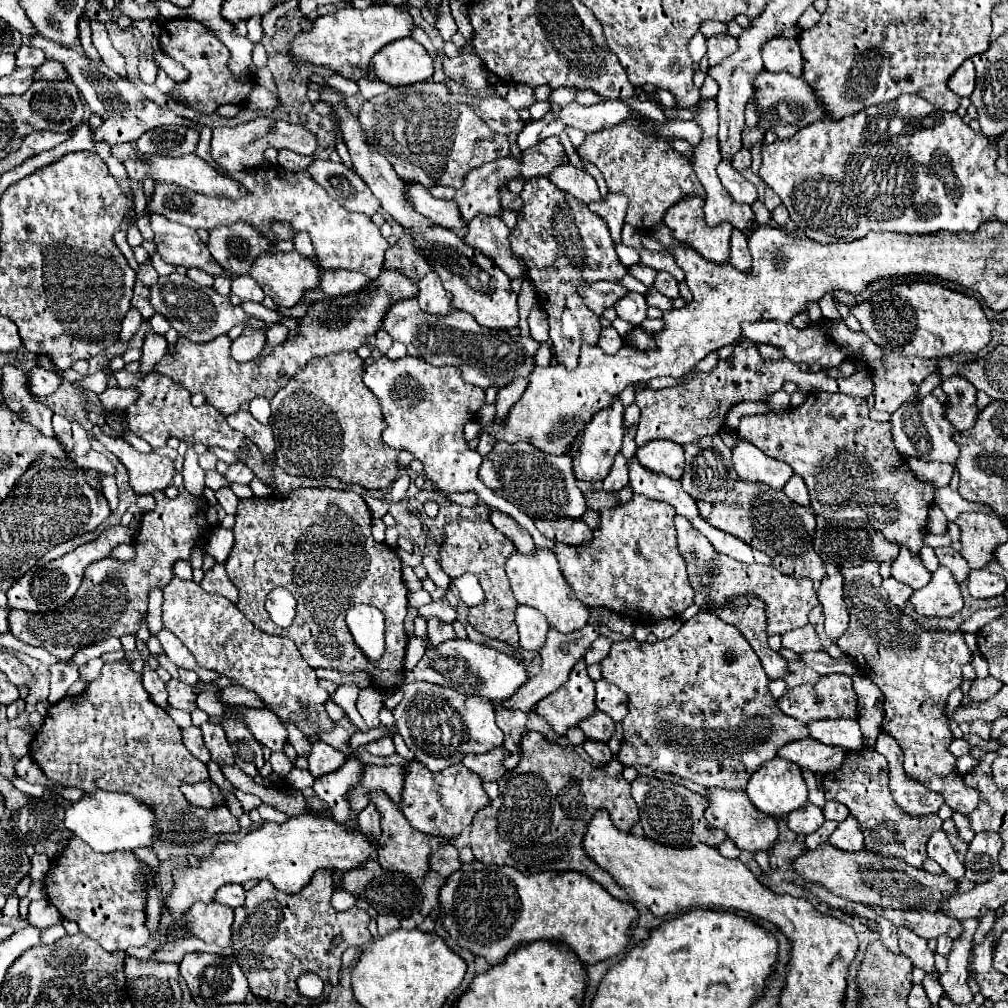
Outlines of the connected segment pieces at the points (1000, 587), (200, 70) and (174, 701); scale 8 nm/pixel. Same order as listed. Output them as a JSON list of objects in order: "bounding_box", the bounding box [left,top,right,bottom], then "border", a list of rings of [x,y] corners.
[{"bounding_box":[969,569,1007,599],"border":[[[985,569],[969,573],[969,593],[973,599],[999,597],[1003,595],[1005,587],[1007,587],[1007,581],[1003,579],[1003,575],[995,575]]]},{"bounding_box":[160,19,255,113],"border":[[[171,19],[165,22],[163,28],[163,39],[160,35],[162,51],[175,61],[179,61],[185,69],[189,69],[189,79],[177,87],[173,95],[175,99],[185,101],[187,105],[191,105],[201,113],[213,113],[219,105],[227,105],[227,103],[233,105],[245,103],[255,81],[249,73],[243,75],[243,81],[241,77],[235,77],[231,73],[229,51],[213,33],[193,19]]]},{"bounding_box":[167,679,197,713],"border":[[[171,679],[167,683],[167,691],[169,691],[169,705],[175,707],[175,709],[181,709],[181,711],[187,711],[191,713],[197,705],[195,705],[195,693],[193,693],[193,687],[191,685],[185,685],[181,683],[179,679]]]}]

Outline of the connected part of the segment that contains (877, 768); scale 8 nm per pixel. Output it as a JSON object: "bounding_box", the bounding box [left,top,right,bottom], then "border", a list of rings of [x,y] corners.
{"bounding_box":[821,749,941,867],"border":[[[861,749],[861,753],[849,753],[841,769],[833,775],[825,775],[821,783],[825,797],[841,801],[847,805],[849,813],[859,819],[861,831],[865,835],[865,849],[879,853],[883,857],[899,857],[913,867],[921,867],[927,859],[927,841],[941,829],[941,817],[935,815],[935,823],[921,823],[919,817],[909,817],[891,795],[887,761],[875,749]]]}

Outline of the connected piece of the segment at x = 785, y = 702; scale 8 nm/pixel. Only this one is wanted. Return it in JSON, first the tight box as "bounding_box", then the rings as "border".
{"bounding_box":[777,673,857,721],"border":[[[831,673],[831,675],[823,675],[819,679],[819,683],[815,685],[797,685],[797,687],[789,687],[785,691],[785,695],[781,699],[777,699],[777,707],[801,721],[813,721],[813,719],[857,719],[857,695],[853,691],[851,685],[851,677],[849,675],[841,675],[841,673]]]}

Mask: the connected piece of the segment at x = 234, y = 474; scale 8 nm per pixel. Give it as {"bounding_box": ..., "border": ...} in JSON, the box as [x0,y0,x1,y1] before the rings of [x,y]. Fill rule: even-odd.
{"bounding_box":[225,463,255,485],"border":[[[235,463],[229,465],[229,471],[225,475],[225,479],[233,485],[233,483],[241,483],[241,485],[249,485],[255,479],[255,473],[245,465],[245,463]]]}

